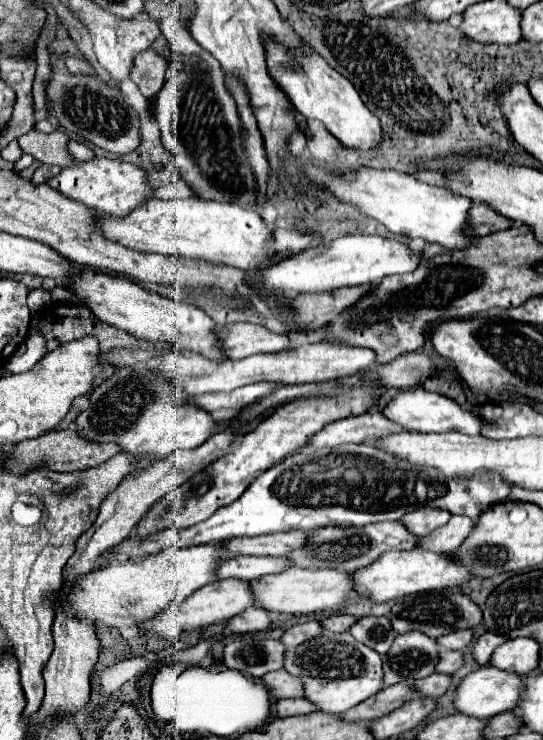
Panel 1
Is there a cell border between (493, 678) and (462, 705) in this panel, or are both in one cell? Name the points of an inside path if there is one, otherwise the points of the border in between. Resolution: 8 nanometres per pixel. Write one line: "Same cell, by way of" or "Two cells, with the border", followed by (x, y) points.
Same cell, by way of (482, 685)

